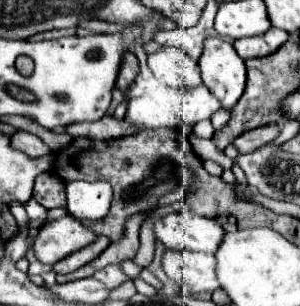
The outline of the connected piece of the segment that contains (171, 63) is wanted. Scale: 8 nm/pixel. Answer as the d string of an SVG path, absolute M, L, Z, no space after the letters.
M161 46L161 50L157 50L155 54L149 54L147 64L153 74L167 86L191 88L201 84L201 72L197 62L189 58L189 54L181 48Z

